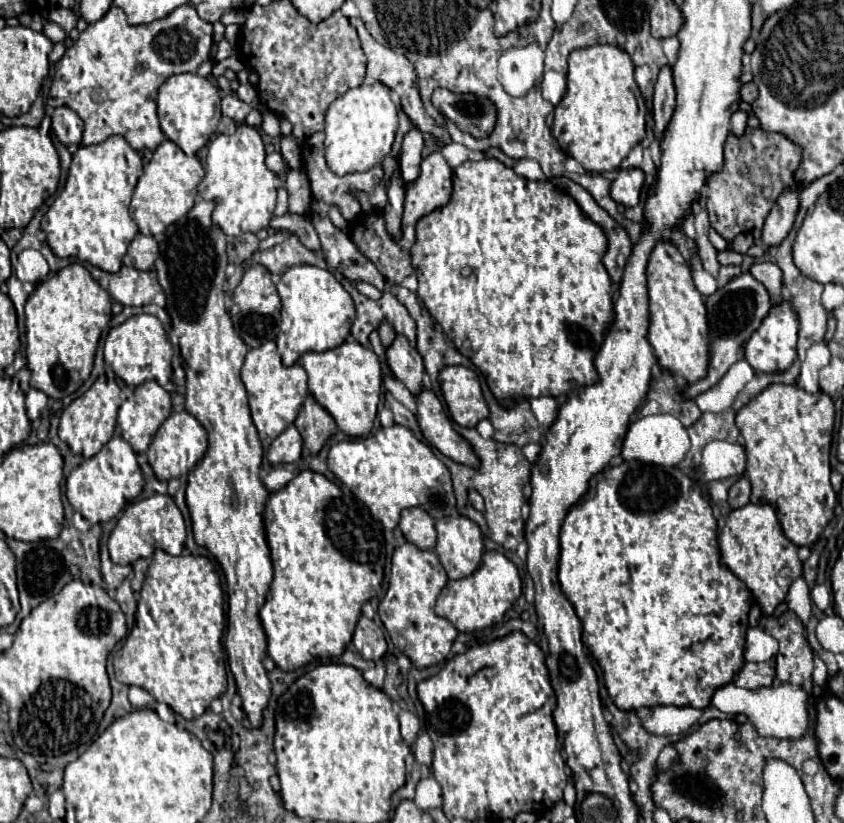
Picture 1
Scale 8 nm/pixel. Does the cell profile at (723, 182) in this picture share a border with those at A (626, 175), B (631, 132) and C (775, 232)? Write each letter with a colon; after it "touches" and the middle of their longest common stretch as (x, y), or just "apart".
A: apart
B: apart
C: touches (774, 204)

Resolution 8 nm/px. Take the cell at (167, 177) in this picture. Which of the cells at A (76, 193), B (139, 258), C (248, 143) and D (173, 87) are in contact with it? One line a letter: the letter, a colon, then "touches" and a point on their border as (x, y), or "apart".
A: touches (131, 198)
B: touches (147, 234)
C: touches (201, 180)
D: touches (179, 147)

